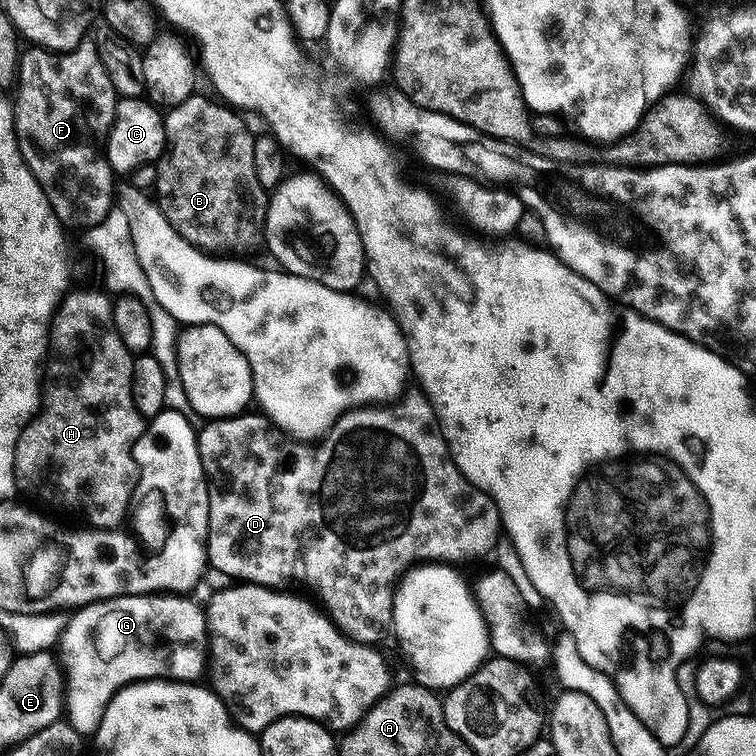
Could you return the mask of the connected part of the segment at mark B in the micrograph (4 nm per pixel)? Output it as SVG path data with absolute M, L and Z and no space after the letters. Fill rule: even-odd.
M211 95L199 96L187 96L182 103L173 104L167 109L168 112L164 116L164 153L154 168L157 192L155 195L166 218L190 243L208 250L230 248L234 244L248 244L255 236L257 239L261 235L268 213L269 193L261 182L258 182L254 154L250 154L256 136L237 109ZM212 112L228 119L219 129L218 136L246 136L246 140L218 140L232 142L218 144L218 159L228 160L226 164L238 160L238 172L214 172L214 168L210 168L209 172L202 172L202 160L214 158L214 148L211 144L202 143L202 150L198 150L198 142L180 144L180 136L176 132L184 132L187 128L192 132L198 131L211 118Z

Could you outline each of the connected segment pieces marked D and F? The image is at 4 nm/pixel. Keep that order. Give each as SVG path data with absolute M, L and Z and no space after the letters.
M412 390L399 401L400 412L391 412L388 406L363 406L339 416L334 426L315 443L298 441L280 431L267 416L241 414L225 416L222 420L208 420L199 429L196 445L202 458L204 476L208 479L208 562L209 565L236 582L261 584L264 588L287 589L288 584L305 584L322 605L329 620L344 635L357 644L379 645L384 635L392 632L392 603L396 585L417 562L439 562L460 566L463 560L476 560L484 556L502 536L500 511L491 496L481 488L475 488L464 479L452 455L444 435L440 432L440 422L427 396L419 390Z
M86 38L67 50L49 50L35 46L25 49L18 56L16 100L14 96L11 101L20 153L26 166L30 166L35 180L42 186L60 224L70 230L90 229L106 218L115 203L116 174L108 165L104 145L114 122L118 94L110 82L110 74L106 74L97 41L92 41L92 38Z

